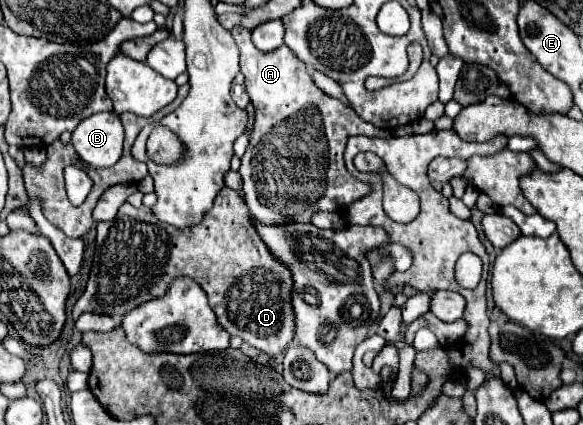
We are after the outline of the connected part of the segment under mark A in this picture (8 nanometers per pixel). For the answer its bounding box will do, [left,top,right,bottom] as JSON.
[232,27,392,224]

